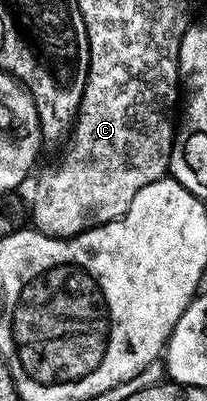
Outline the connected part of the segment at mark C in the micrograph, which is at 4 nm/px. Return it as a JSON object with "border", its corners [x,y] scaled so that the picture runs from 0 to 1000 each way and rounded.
{"border":[[[836,102],[836,127],[826,127],[826,147],[768,147],[768,162],[729,162],[729,172],[710,177],[710,187],[700,187],[700,197],[662,197],[662,207],[643,207],[633,217],[604,217],[604,222],[623,222],[623,237],[643,237],[643,242],[623,242],[623,247],[614,247],[614,232],[594,232],[594,227],[585,227],[585,232],[575,232],[575,227],[556,227],[556,232],[469,232],[469,227],[459,227],[459,217],[469,217],[469,212],[449,212],[449,217],[440,217],[425,202],[411,207],[411,237],[401,239],[401,244],[391,247],[391,257],[382,259],[382,284],[362,289],[362,317],[357,322],[343,324],[338,344],[319,354],[314,369],[300,374],[300,379],[309,377],[304,394],[290,397],[285,411],[256,414],[251,421],[217,424],[213,431],[198,434],[188,444],[179,444],[184,439],[164,444],[164,451],[174,449],[169,484],[155,486],[150,491],[155,504],[145,501],[145,509],[159,514],[159,521],[164,521],[159,509],[169,509],[174,526],[188,529],[198,539],[208,539],[213,561],[198,561],[198,579],[217,589],[367,591],[372,586],[391,586],[411,576],[430,576],[449,566],[488,566],[507,556],[527,556],[531,551],[560,551],[570,541],[594,541],[604,536],[604,526],[623,526],[623,506],[643,506],[643,486],[662,486],[662,476],[681,476],[681,466],[720,466],[720,456],[739,456],[758,446],[778,446],[783,441],[812,439],[812,431],[826,416],[826,362],[836,354],[845,354],[845,337],[855,329],[850,294],[836,297],[826,294],[826,289],[836,289],[841,282],[850,289],[855,264],[870,259],[870,252],[874,252],[874,195],[865,190],[865,120],[870,117],[874,117],[874,102]]]}

